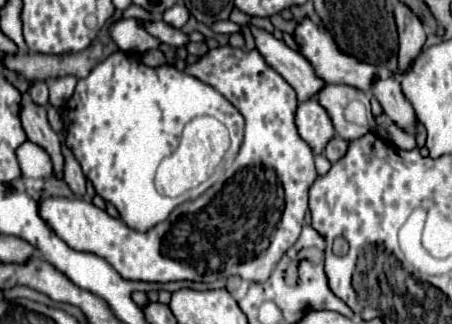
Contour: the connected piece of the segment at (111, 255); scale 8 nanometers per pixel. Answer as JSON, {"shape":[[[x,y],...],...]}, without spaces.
{"shape":[[[231,45],[209,49],[195,63],[185,67],[185,73],[197,77],[199,81],[211,85],[219,91],[229,103],[233,103],[245,117],[245,141],[233,161],[223,167],[219,181],[201,193],[197,199],[185,201],[173,209],[167,221],[155,225],[147,233],[137,233],[129,229],[121,219],[111,217],[107,211],[95,207],[93,203],[79,197],[55,197],[39,201],[39,215],[53,227],[53,231],[77,251],[89,251],[103,257],[123,279],[129,281],[201,281],[213,283],[217,279],[227,279],[231,275],[241,277],[243,281],[263,283],[269,279],[273,267],[285,255],[289,247],[299,239],[305,215],[307,215],[307,193],[311,183],[317,177],[313,151],[299,137],[295,127],[295,109],[299,105],[297,95],[285,79],[273,71],[257,49],[245,51]]]}

